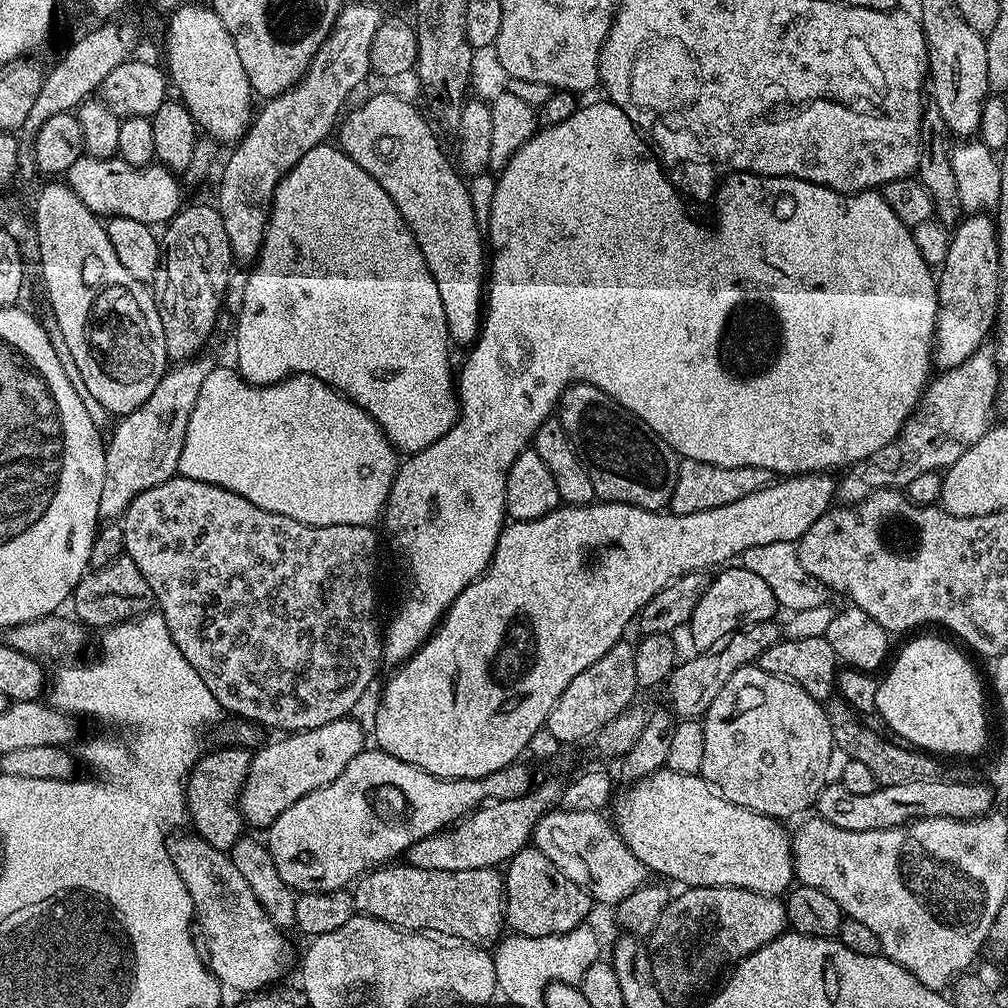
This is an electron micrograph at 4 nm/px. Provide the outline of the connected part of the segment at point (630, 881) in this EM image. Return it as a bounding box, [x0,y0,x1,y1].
[530,810,649,905]

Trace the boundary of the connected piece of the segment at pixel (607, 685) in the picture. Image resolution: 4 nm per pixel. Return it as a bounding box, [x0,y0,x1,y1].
[545,642,639,746]

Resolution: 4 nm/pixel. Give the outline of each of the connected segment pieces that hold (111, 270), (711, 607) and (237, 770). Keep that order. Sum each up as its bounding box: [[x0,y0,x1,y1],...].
[[36,182,170,418],[690,566,778,650],[184,746,252,852]]

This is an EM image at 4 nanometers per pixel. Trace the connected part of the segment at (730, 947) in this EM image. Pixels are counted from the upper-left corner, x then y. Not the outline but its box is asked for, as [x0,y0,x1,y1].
[646,888,788,1006]

